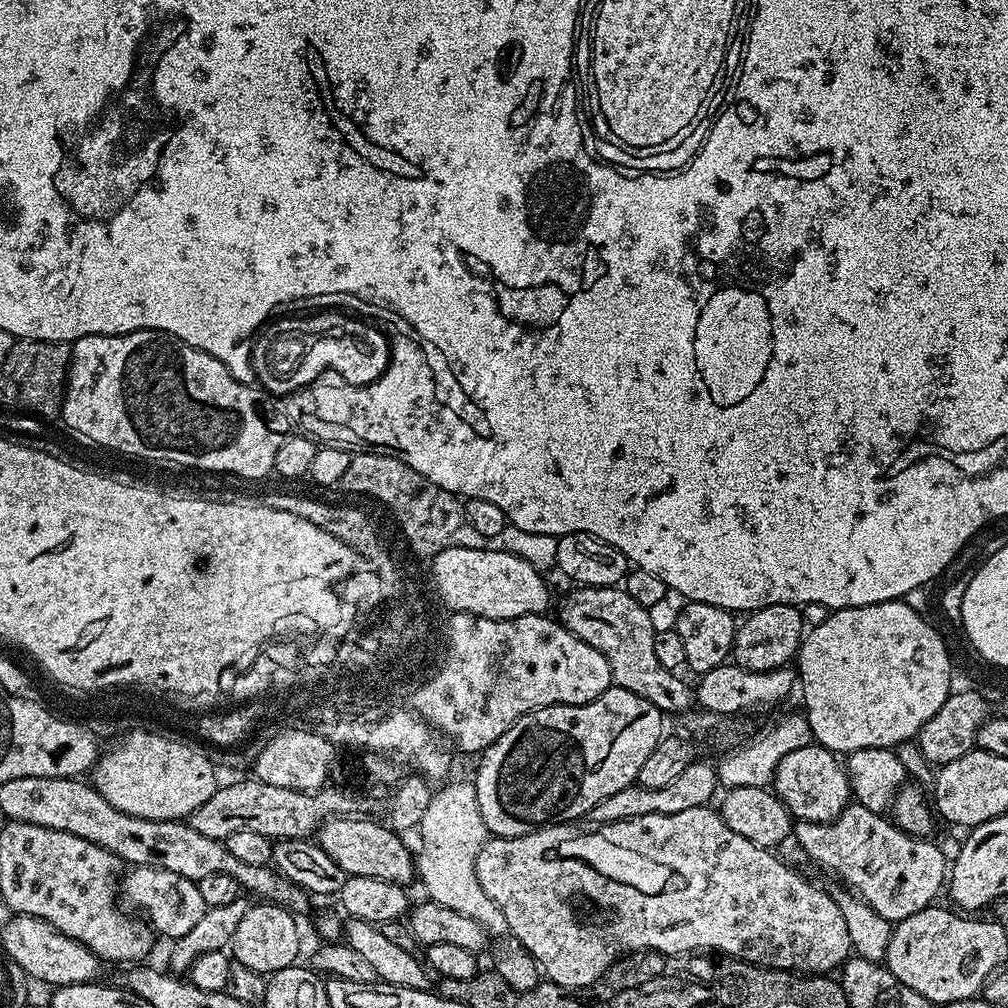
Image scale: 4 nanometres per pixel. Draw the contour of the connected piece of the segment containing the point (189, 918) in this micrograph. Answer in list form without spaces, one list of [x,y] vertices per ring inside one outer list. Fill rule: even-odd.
[[[136,866],[132,872],[123,877],[122,896],[137,908],[139,915],[146,918],[153,933],[171,938],[179,938],[190,934],[192,927],[199,922],[205,906],[197,881],[182,878],[182,874],[174,874],[165,868],[146,868]]]

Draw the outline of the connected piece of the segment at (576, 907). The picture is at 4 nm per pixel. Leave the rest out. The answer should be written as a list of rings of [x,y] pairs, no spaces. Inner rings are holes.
[[[705,806],[702,808],[691,808],[690,810],[682,810],[678,814],[646,814],[645,816],[636,814],[633,816],[633,820],[618,818],[612,824],[597,824],[589,827],[587,829],[589,832],[580,832],[577,836],[575,830],[572,829],[575,827],[569,826],[567,823],[536,826],[519,836],[498,836],[489,838],[478,854],[478,858],[476,859],[476,873],[478,874],[478,882],[482,882],[482,890],[486,890],[486,894],[490,894],[490,898],[498,906],[498,910],[502,910],[502,914],[508,923],[508,932],[510,933],[510,936],[513,936],[513,938],[516,939],[513,941],[515,941],[519,947],[523,948],[525,952],[530,952],[532,954],[537,965],[542,969],[543,975],[547,977],[551,983],[569,990],[575,990],[577,988],[591,989],[593,984],[605,979],[605,972],[608,971],[608,968],[611,967],[616,960],[619,960],[619,958],[627,953],[643,952],[645,950],[651,950],[661,954],[692,954],[697,950],[707,950],[712,954],[715,954],[714,952],[720,952],[719,954],[723,954],[725,957],[736,957],[748,964],[757,964],[764,968],[781,968],[782,971],[786,972],[807,974],[831,973],[833,971],[831,968],[839,969],[844,961],[849,959],[850,953],[852,952],[850,930],[846,930],[846,918],[842,918],[842,910],[836,904],[835,899],[833,899],[831,895],[827,896],[822,889],[815,888],[806,877],[799,876],[794,869],[787,868],[787,866],[776,857],[777,853],[775,851],[763,848],[762,846],[754,846],[754,842],[750,842],[750,838],[742,838],[742,834],[734,834],[734,830],[730,830],[730,826],[726,826],[726,822],[720,817],[719,811],[717,811],[715,807]]]

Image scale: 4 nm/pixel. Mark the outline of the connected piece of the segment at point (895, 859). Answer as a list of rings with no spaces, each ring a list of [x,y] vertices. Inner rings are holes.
[[[850,802],[842,814],[828,824],[796,820],[794,840],[818,867],[833,872],[844,883],[841,885],[845,889],[868,903],[875,912],[882,914],[882,918],[893,922],[910,918],[910,914],[918,914],[918,910],[929,907],[946,884],[946,860],[944,864],[944,852],[938,845],[931,844],[931,839],[908,835],[887,815],[866,810],[866,806],[858,802]]]

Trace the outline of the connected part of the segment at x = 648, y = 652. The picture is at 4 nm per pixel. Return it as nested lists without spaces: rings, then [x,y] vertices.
[[[584,586],[576,590],[573,596],[565,598],[564,605],[561,606],[560,613],[558,613],[558,619],[567,632],[582,638],[582,642],[594,646],[594,650],[598,650],[604,655],[606,662],[610,662],[612,682],[615,687],[625,688],[646,698],[665,714],[671,714],[671,712],[676,712],[675,714],[687,713],[694,704],[693,689],[689,685],[687,688],[679,680],[679,675],[676,672],[663,668],[654,655],[654,638],[658,628],[657,625],[652,625],[652,615],[653,613],[649,609],[638,606],[638,602],[634,602],[634,598],[630,598],[630,594],[624,591],[623,587],[590,588]]]

